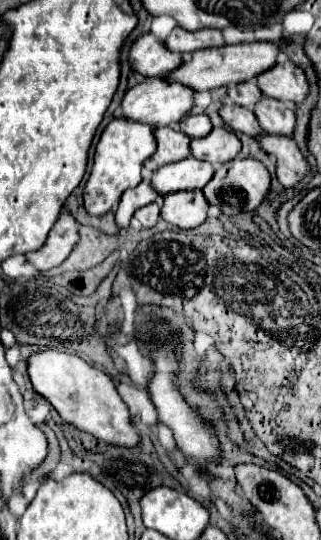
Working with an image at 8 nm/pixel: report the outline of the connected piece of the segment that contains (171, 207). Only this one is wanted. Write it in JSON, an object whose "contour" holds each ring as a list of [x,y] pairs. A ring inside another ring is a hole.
{"contour":[[[201,189],[175,191],[163,197],[161,217],[179,229],[195,229],[205,223],[207,211],[209,203]]]}

